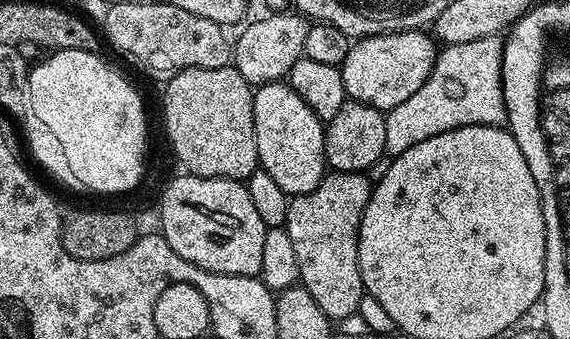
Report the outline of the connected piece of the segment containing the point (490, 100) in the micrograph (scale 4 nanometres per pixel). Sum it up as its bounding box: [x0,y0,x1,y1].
[386,34,508,155]

